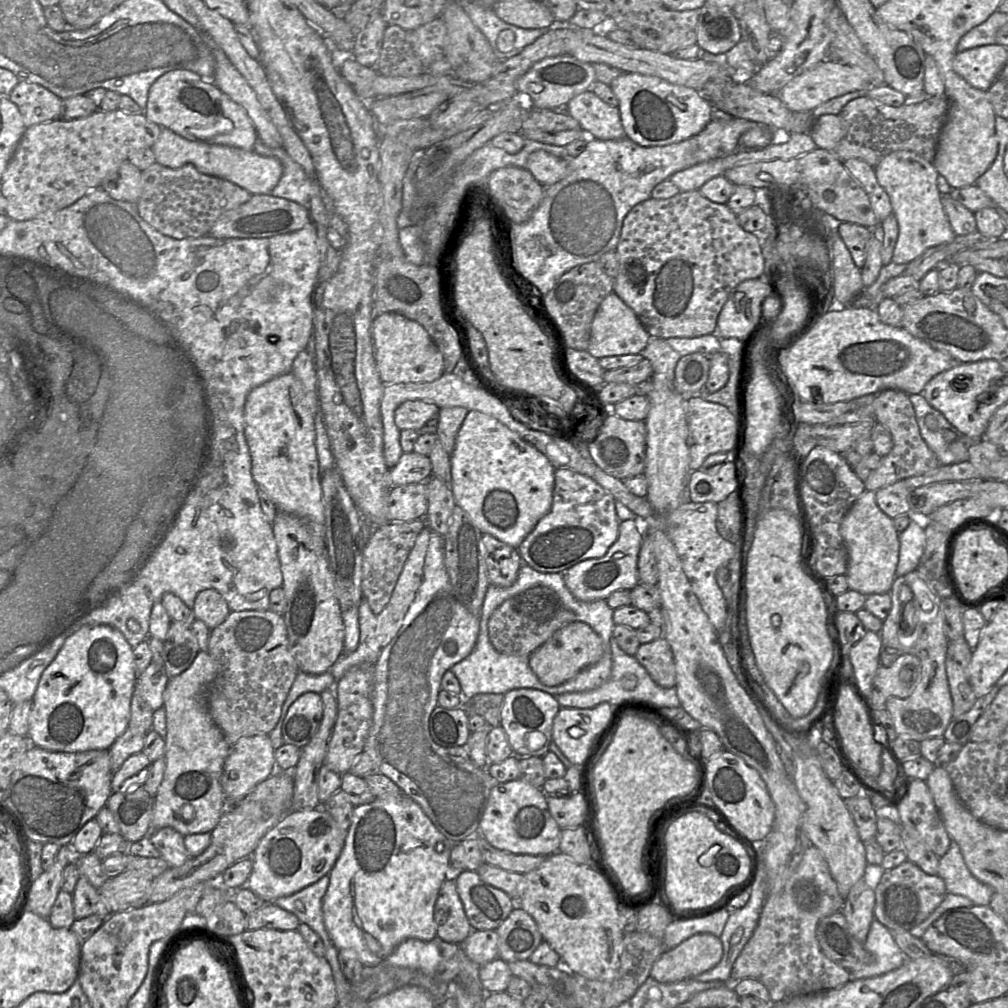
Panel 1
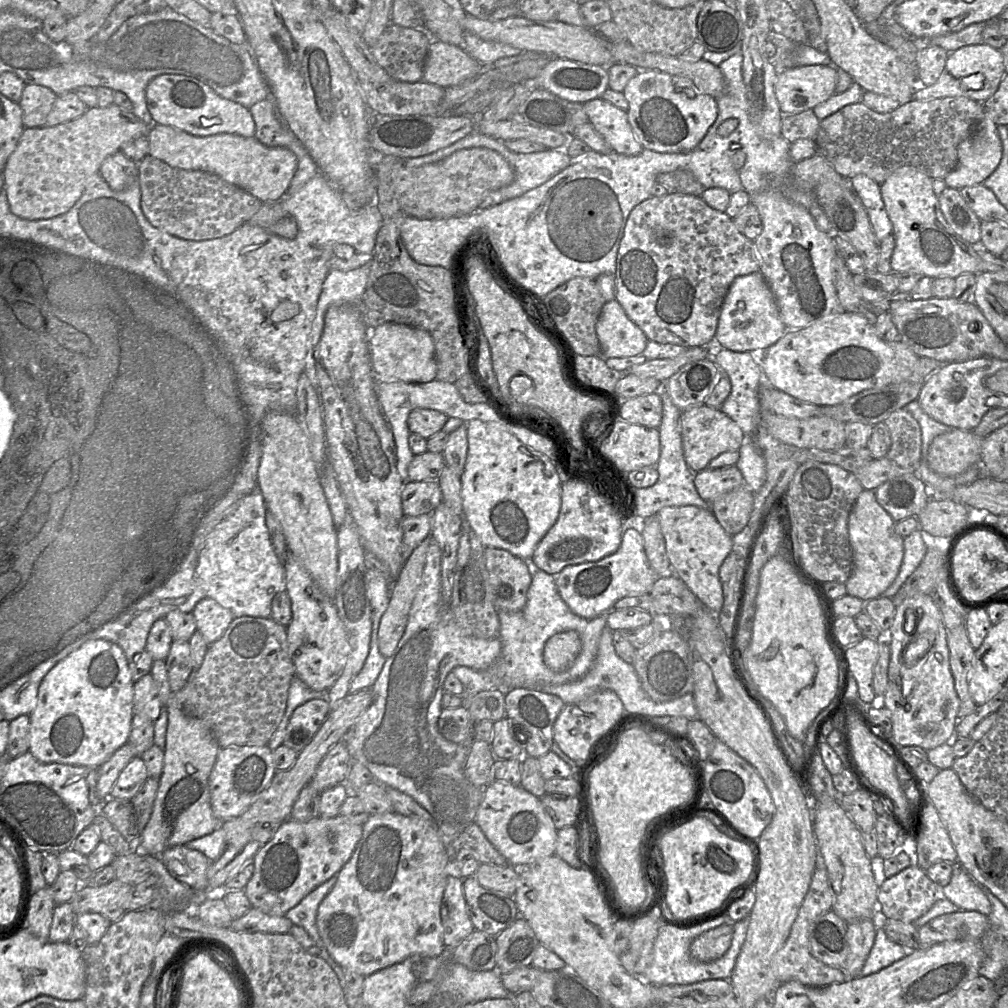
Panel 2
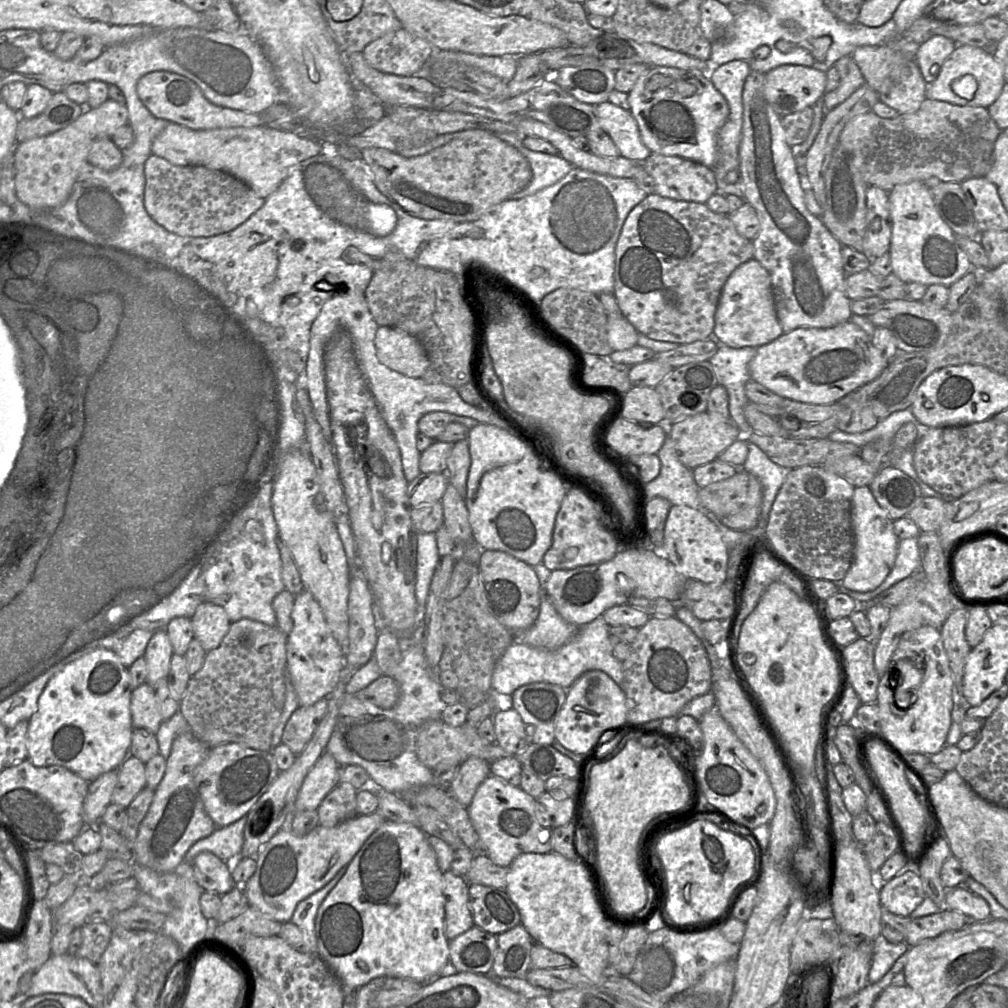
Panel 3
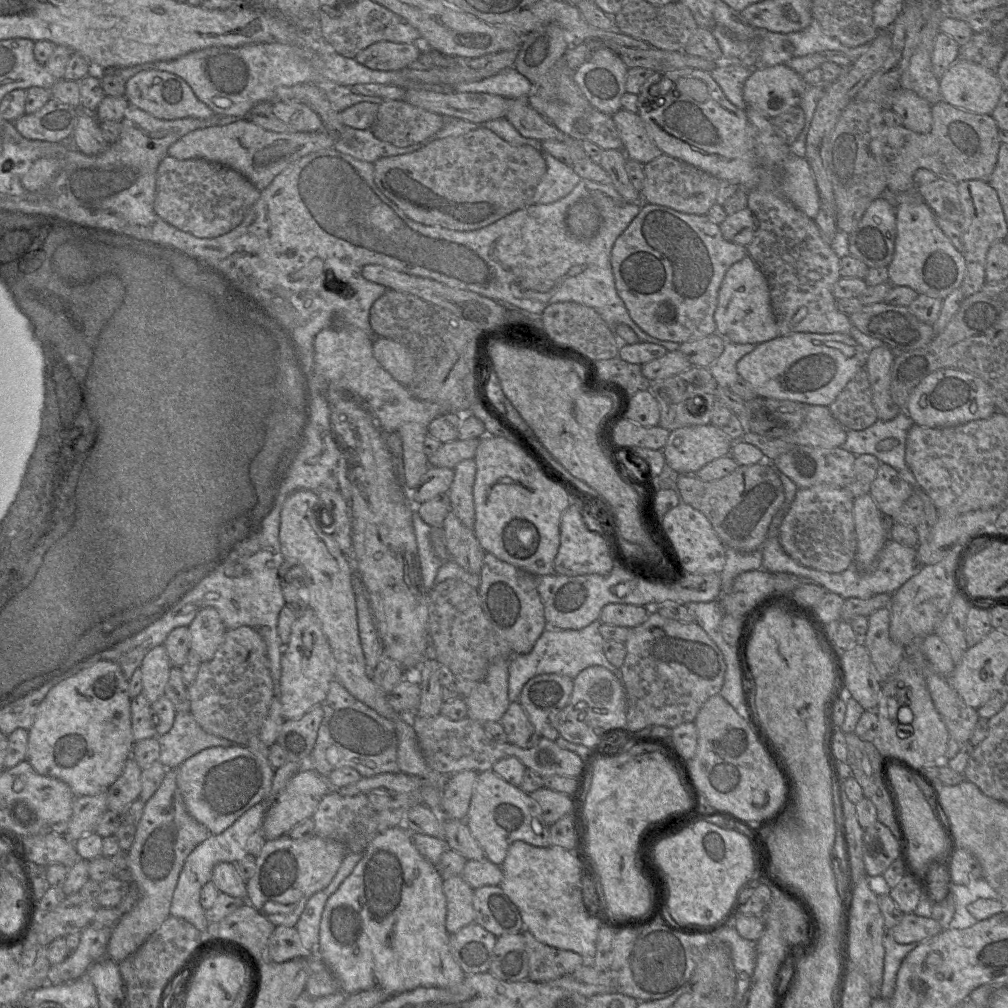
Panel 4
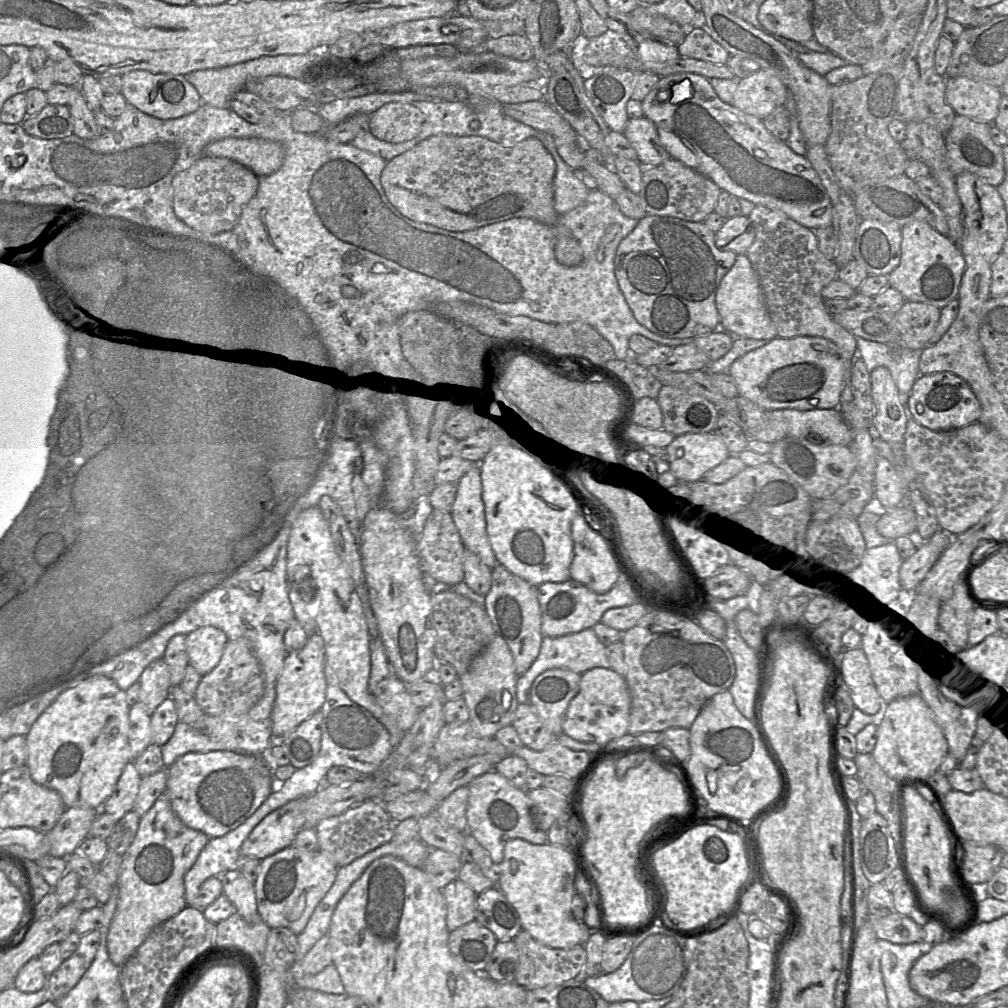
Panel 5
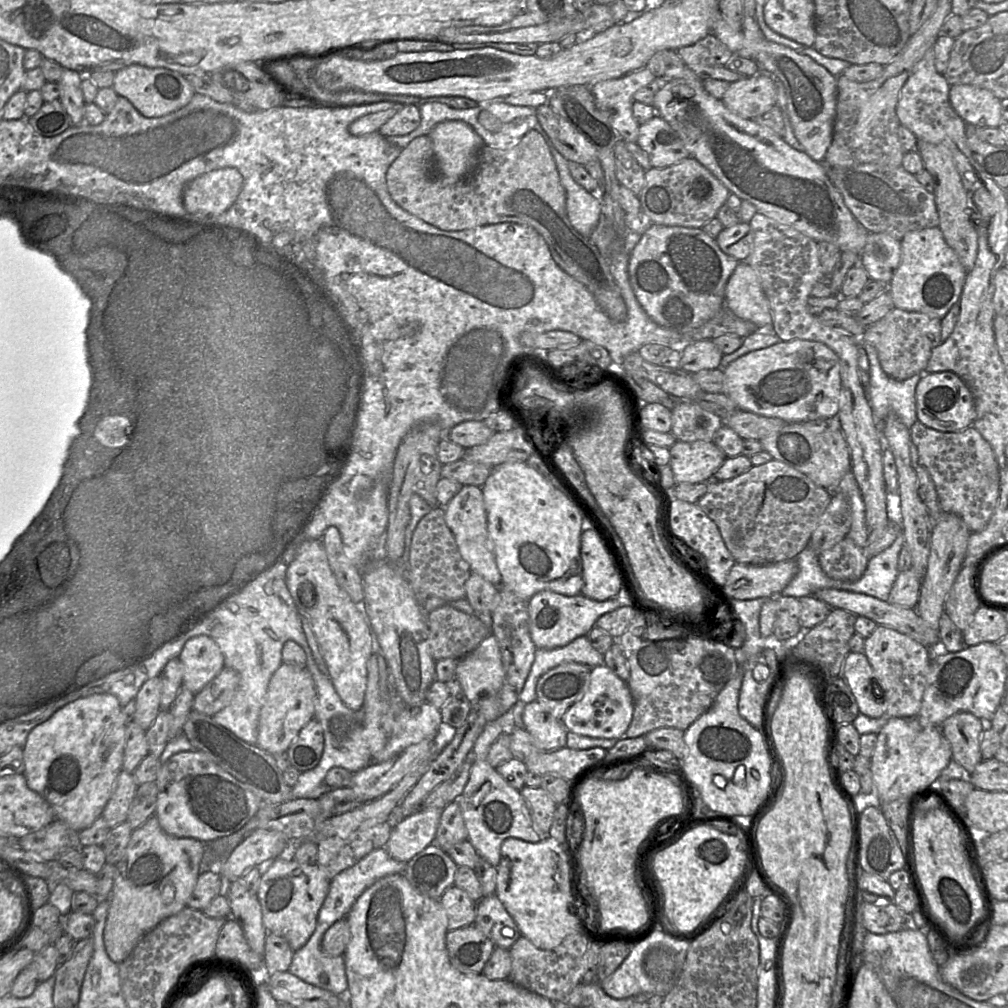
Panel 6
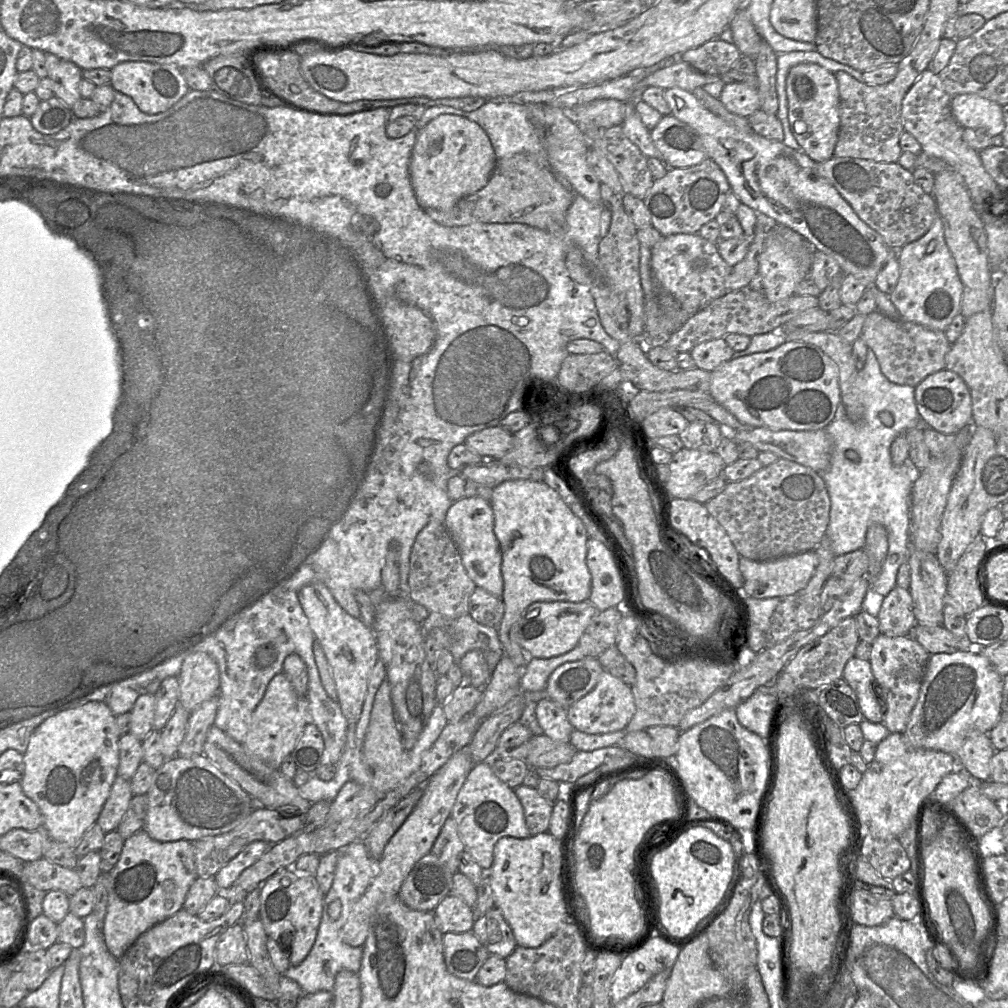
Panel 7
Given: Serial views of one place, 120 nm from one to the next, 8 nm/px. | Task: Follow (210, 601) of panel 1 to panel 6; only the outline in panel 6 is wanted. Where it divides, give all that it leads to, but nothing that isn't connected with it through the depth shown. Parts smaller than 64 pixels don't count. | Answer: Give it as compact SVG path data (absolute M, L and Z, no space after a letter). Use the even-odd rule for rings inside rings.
M205 635L190 638L178 658L183 665L182 685L194 695L225 667L224 656L219 646Z

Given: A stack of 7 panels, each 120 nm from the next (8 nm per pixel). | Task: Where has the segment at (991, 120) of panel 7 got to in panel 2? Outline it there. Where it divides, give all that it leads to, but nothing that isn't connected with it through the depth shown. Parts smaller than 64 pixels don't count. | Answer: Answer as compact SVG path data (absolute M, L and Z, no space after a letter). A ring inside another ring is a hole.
M983 43L963 46L949 53L944 70L936 83L931 86L919 85L913 99L930 100L961 96L985 102L997 91L1005 74L1004 57L999 49Z

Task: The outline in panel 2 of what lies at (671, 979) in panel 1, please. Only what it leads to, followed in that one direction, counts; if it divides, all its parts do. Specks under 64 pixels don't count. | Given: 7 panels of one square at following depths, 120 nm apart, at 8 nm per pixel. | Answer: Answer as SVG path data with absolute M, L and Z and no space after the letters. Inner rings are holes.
M725 923L701 933L690 945L690 956L701 963L708 963L720 958L730 948L733 932L733 923Z

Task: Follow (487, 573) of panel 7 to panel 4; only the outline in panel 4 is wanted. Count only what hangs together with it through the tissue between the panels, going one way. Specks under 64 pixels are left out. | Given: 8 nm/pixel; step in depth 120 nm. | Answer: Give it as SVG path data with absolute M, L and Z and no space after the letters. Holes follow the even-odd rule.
M465 459L454 468L454 478L448 490L452 511L468 528L475 524L473 486L476 476L474 459Z

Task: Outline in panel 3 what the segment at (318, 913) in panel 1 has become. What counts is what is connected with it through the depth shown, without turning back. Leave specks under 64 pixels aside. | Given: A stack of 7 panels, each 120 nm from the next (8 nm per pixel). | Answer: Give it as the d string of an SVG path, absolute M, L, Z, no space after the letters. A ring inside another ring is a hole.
M347 866L341 868L323 888L300 901L295 908L290 921L301 930L304 943L310 948L310 953L308 954L317 954L318 952L318 943L315 932L315 919L318 909L328 893L343 877L346 869Z

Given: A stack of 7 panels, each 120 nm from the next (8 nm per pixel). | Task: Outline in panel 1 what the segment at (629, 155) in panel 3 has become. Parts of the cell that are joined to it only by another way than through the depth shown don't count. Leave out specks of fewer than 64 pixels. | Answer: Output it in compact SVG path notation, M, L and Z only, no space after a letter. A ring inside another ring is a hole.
M591 90L572 98L562 110L577 120L589 137L599 140L626 137L618 107L605 103Z

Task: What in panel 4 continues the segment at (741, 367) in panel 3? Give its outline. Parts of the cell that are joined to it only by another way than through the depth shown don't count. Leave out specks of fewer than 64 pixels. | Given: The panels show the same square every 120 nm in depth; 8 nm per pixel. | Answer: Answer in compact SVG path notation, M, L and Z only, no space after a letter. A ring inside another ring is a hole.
M725 342L722 354L707 367L718 386L729 387L738 379L737 362L752 352L758 344Z

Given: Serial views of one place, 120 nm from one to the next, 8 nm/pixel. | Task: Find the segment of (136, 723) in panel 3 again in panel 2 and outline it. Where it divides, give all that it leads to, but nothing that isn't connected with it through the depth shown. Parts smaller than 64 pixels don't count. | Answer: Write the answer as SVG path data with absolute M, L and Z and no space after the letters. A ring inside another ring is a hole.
M151 673L134 682L133 715L146 717L154 723L163 709L158 687Z

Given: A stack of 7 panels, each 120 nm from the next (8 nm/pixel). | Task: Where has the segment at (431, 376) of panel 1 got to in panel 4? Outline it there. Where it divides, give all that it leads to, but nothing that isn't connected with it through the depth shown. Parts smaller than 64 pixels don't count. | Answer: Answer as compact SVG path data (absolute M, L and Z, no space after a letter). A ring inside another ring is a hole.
M375 337L373 355L381 367L399 383L404 386L411 383L415 373L415 359L403 344L386 337Z

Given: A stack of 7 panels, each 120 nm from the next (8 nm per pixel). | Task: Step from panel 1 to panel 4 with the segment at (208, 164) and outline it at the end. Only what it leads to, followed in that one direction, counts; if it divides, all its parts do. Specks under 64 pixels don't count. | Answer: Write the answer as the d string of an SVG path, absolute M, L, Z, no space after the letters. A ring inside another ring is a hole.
M241 118L227 125L187 133L169 147L167 156L178 160L204 159L218 163L235 170L261 191L289 165L310 153L333 148L335 141L325 131L277 133L265 130L248 118Z

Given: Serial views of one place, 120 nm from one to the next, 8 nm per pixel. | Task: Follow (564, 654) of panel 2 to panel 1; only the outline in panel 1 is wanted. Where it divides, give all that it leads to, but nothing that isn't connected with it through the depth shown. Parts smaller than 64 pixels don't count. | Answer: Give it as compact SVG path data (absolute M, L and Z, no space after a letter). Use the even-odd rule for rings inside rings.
M575 621L560 629L529 656L529 666L538 680L545 686L559 686L585 668L594 665L603 656L604 648L600 636L590 625Z

